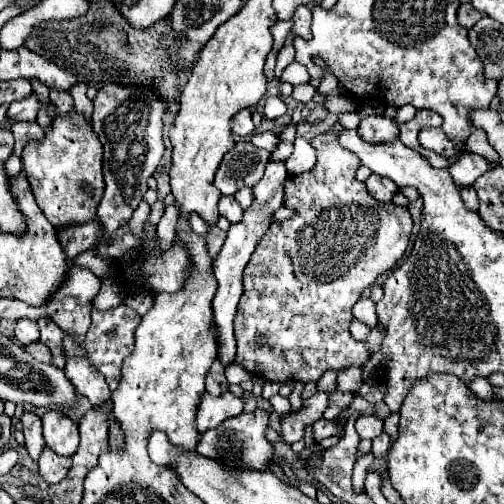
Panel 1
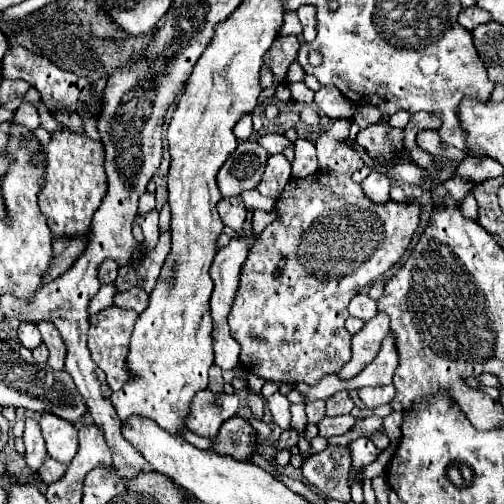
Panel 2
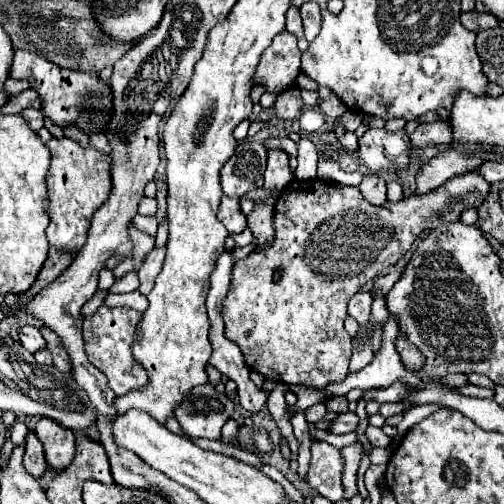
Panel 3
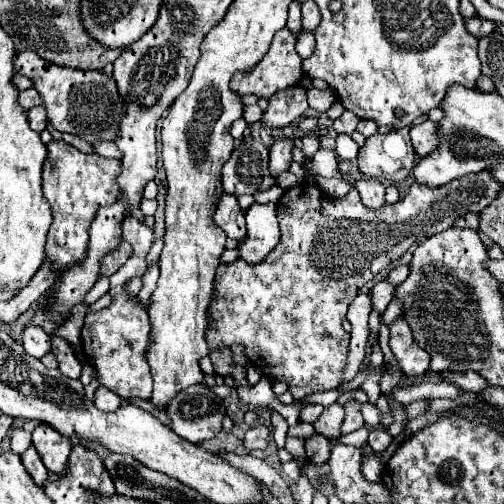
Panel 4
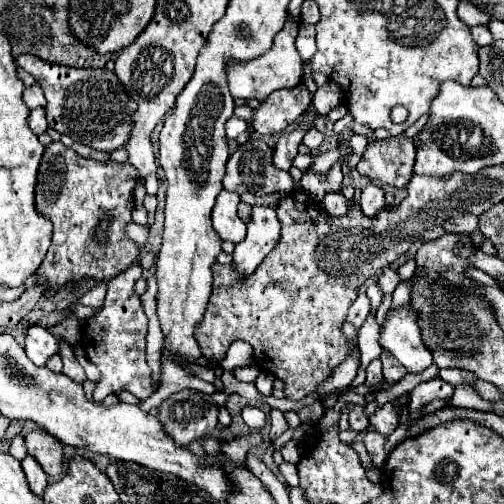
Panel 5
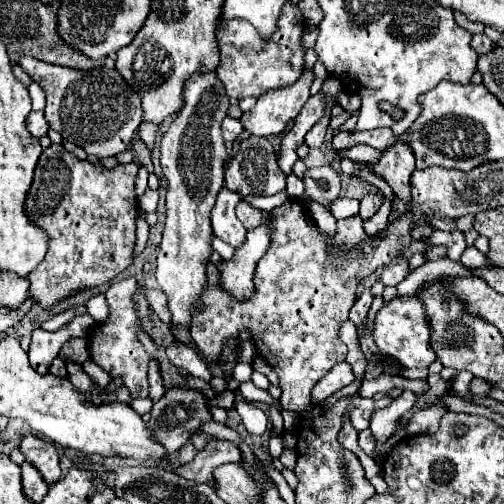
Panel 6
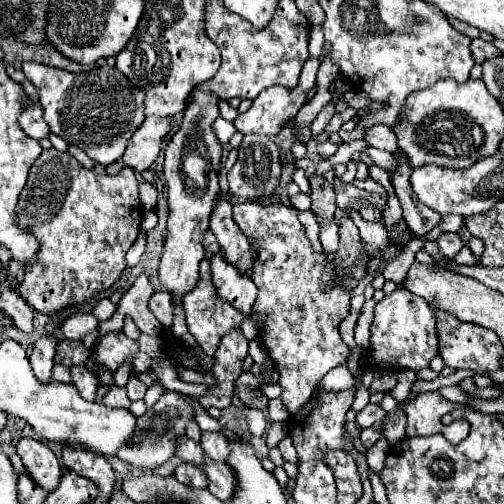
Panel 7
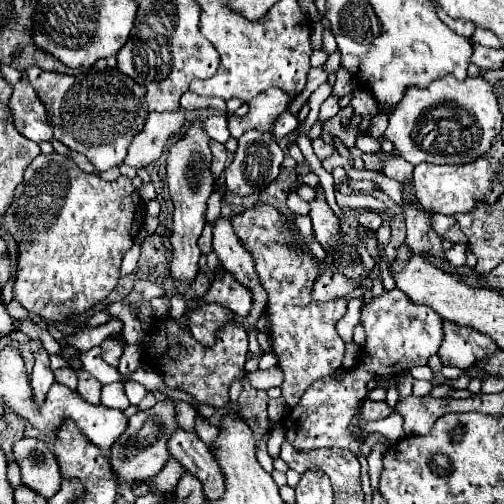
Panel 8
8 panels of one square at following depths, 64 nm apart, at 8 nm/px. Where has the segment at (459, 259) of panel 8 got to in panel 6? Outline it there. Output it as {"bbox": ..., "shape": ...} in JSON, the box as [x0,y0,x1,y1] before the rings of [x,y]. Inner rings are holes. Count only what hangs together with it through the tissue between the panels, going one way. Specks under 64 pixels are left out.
{"bbox":[460,246,492,268],"shape":[[[470,246],[470,248],[464,250],[460,262],[462,262],[464,266],[468,266],[468,268],[492,268],[492,262],[488,260],[488,256],[482,254],[482,252],[480,252],[478,248],[474,248],[474,246]]]}

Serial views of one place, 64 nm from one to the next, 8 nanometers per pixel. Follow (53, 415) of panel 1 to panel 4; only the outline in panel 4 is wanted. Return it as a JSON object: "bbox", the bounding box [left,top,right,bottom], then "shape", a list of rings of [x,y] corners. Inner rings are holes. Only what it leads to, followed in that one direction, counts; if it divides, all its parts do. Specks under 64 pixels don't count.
{"bbox":[32,424,72,474],"shape":[[[38,424],[32,432],[32,444],[36,446],[48,472],[54,472],[54,474],[64,472],[72,450],[72,442],[68,436],[54,432],[50,424]]]}

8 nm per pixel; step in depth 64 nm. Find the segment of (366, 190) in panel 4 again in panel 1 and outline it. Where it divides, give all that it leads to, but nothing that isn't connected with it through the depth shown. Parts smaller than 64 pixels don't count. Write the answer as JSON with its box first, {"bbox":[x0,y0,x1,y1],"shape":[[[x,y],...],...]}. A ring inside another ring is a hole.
{"bbox":[366,174,398,202],"shape":[[[372,174],[366,180],[366,188],[378,202],[392,202],[392,196],[398,192],[398,188],[396,188],[396,184],[392,184],[392,180],[380,178],[376,174]]]}

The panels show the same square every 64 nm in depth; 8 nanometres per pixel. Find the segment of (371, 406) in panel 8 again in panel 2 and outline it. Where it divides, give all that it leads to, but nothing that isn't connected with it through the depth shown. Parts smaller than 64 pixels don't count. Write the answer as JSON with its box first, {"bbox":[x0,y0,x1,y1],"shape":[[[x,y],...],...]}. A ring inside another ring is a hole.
{"bbox":[318,414,354,438],"shape":[[[344,414],[344,416],[336,416],[336,418],[322,418],[320,424],[318,424],[318,434],[324,436],[324,438],[330,438],[330,436],[342,436],[346,434],[352,426],[354,426],[354,418],[350,414]]]}

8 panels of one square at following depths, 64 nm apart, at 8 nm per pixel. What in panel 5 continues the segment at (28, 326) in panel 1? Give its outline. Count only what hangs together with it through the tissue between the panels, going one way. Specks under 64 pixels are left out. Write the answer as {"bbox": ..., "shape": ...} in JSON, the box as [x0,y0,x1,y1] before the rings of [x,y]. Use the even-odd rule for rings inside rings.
{"bbox":[26,324,58,366],"shape":[[[34,324],[26,332],[26,354],[36,366],[44,366],[52,354],[58,352],[58,336],[52,336],[46,328]]]}

